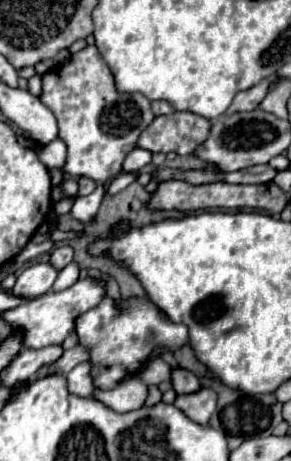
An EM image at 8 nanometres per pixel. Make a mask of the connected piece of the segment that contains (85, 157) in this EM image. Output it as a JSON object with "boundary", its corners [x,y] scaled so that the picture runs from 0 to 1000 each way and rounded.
{"boundary":[[[296,100],[227,143],[158,156],[144,165],[137,217],[186,243],[206,278],[199,299],[234,317],[234,347],[213,369],[247,382],[316,386],[337,399],[330,416],[261,434],[247,447],[254,475],[302,482],[337,460],[364,395],[412,377],[433,334],[467,321],[474,295],[529,260],[515,217],[488,204],[460,204],[460,213],[454,204],[412,204],[330,100]]]}

